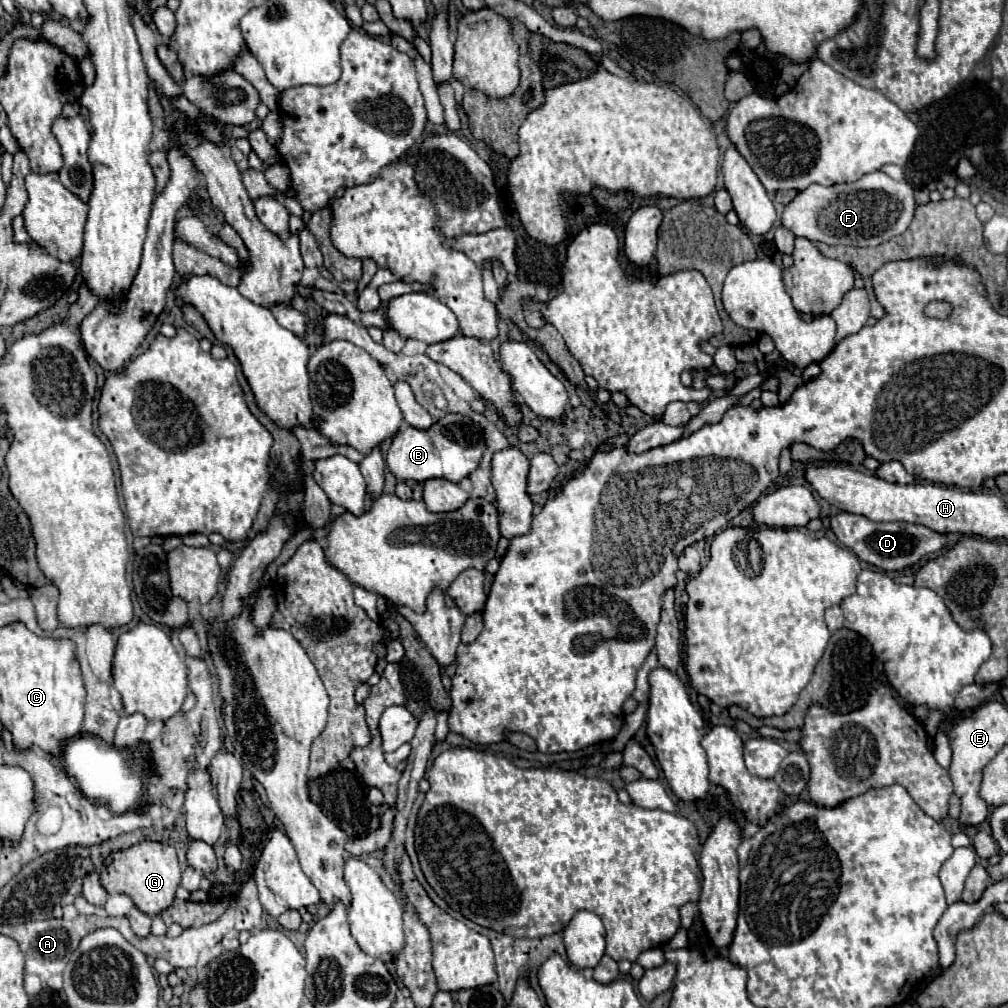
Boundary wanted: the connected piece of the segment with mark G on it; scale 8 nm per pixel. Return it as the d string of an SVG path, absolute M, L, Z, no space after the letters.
M144 841L144 843L138 843L136 847L130 847L126 851L118 851L116 855L112 855L112 861L104 867L100 883L110 895L124 893L132 899L132 903L142 913L154 917L172 905L174 893L180 885L180 875L182 875L182 869L178 865L178 855L172 845Z

